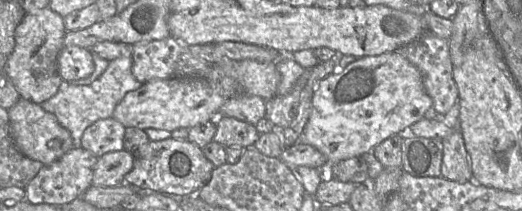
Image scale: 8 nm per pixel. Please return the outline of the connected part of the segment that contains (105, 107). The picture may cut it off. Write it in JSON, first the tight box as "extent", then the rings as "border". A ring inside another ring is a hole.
{"extent":[41,48,142,148],"border":[[[131,48],[129,55],[119,57],[109,62],[104,73],[89,85],[75,85],[63,80],[58,92],[41,103],[41,107],[54,114],[61,126],[66,128],[72,136],[74,148],[82,147],[81,138],[87,127],[100,119],[113,116],[115,107],[124,96],[142,86],[132,74]]]}

